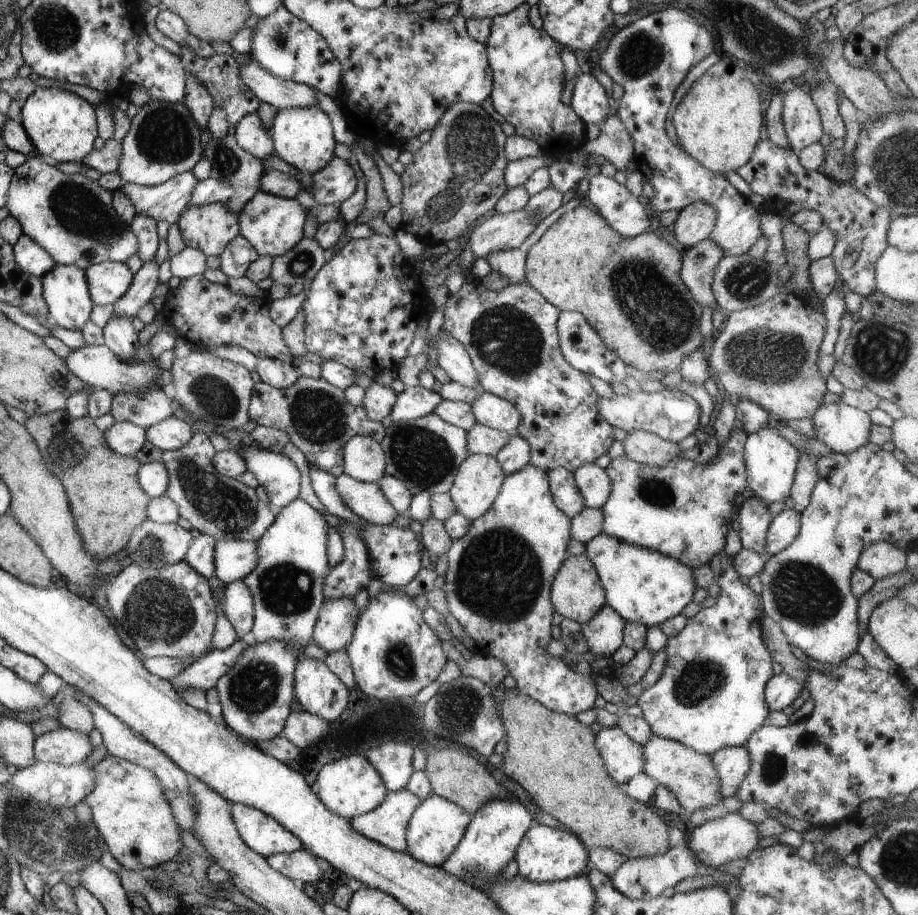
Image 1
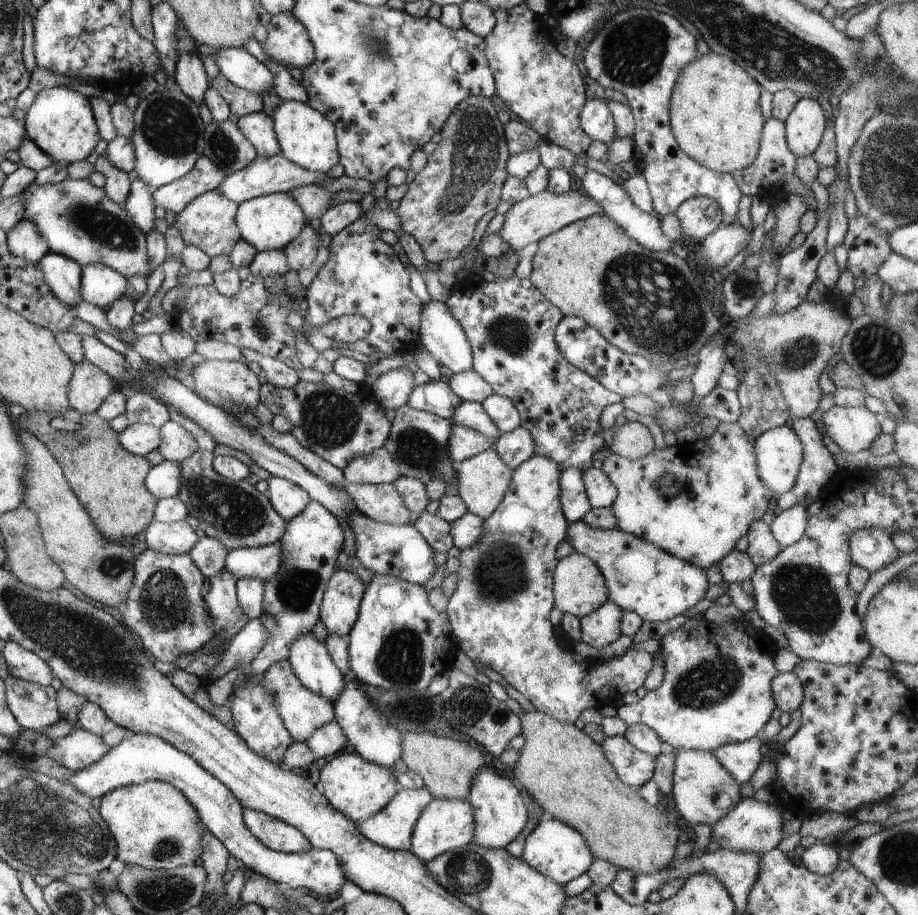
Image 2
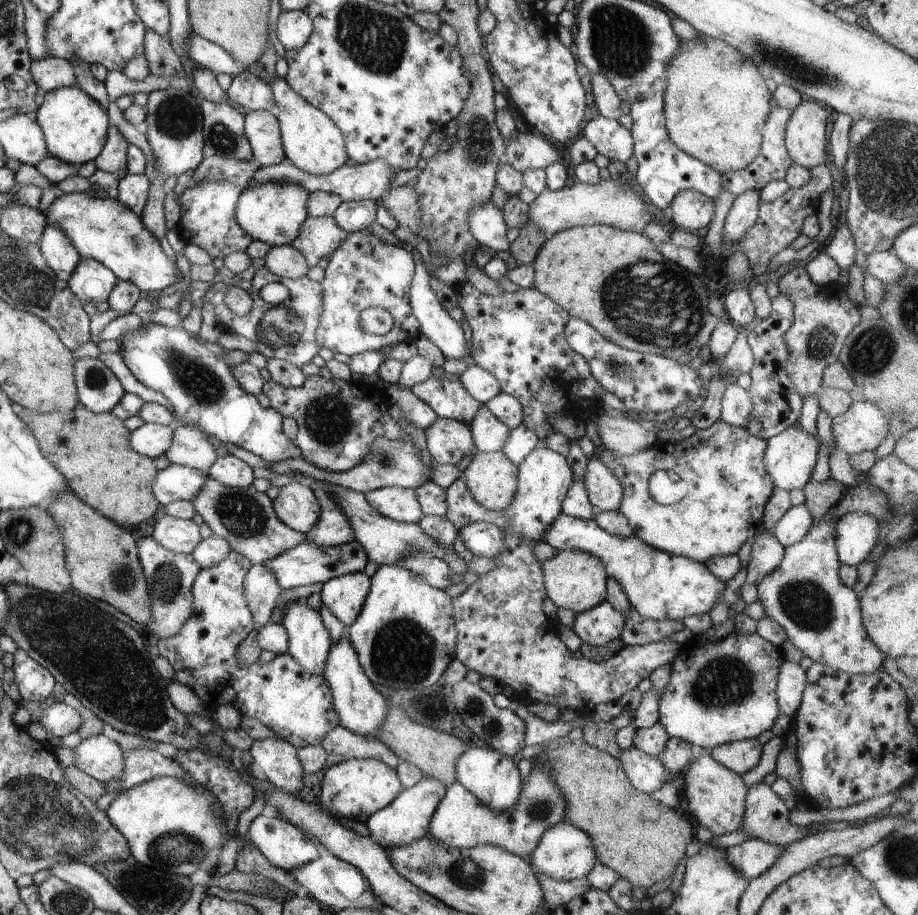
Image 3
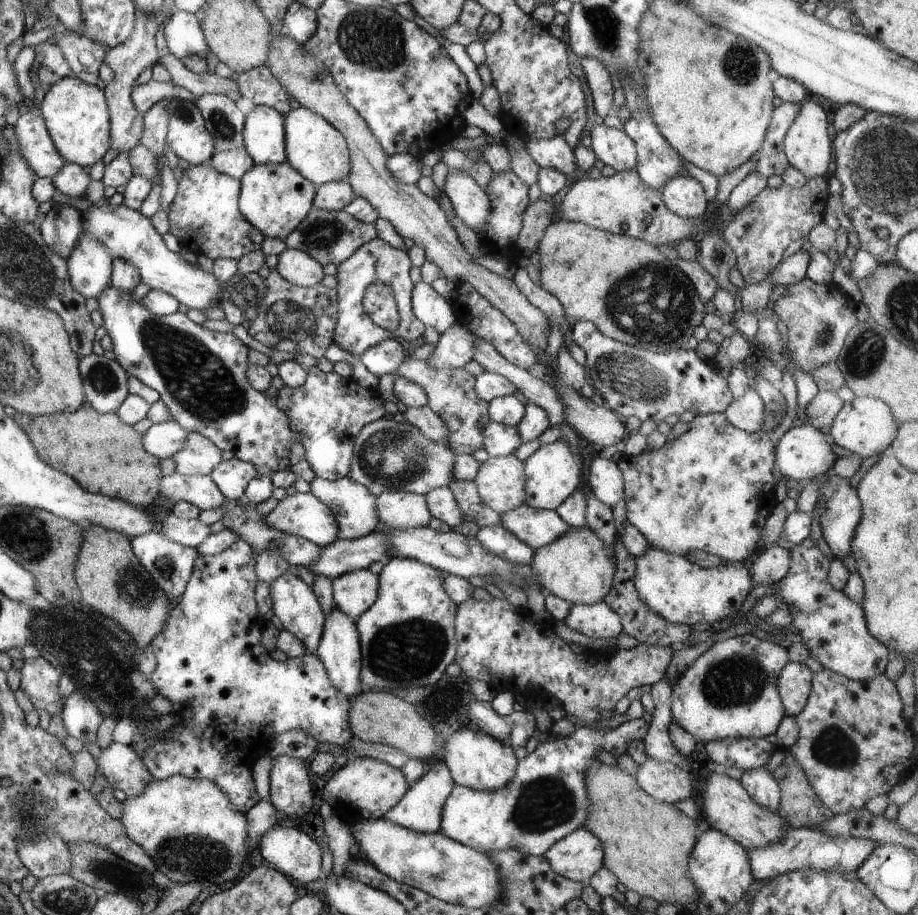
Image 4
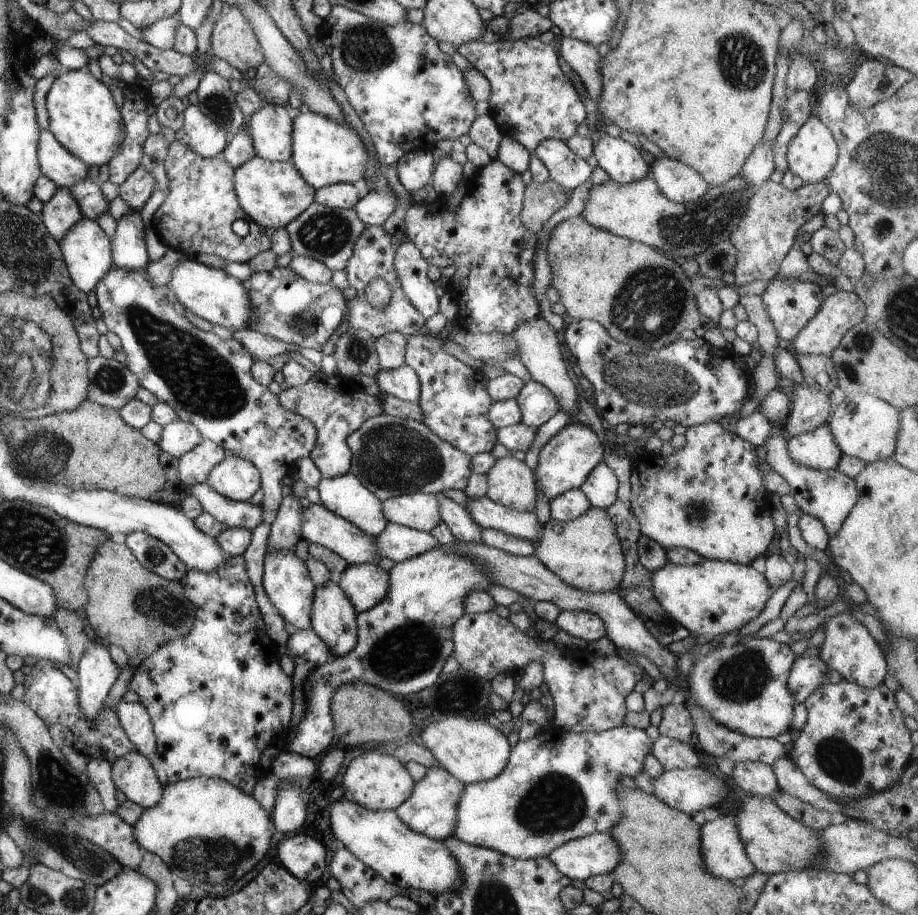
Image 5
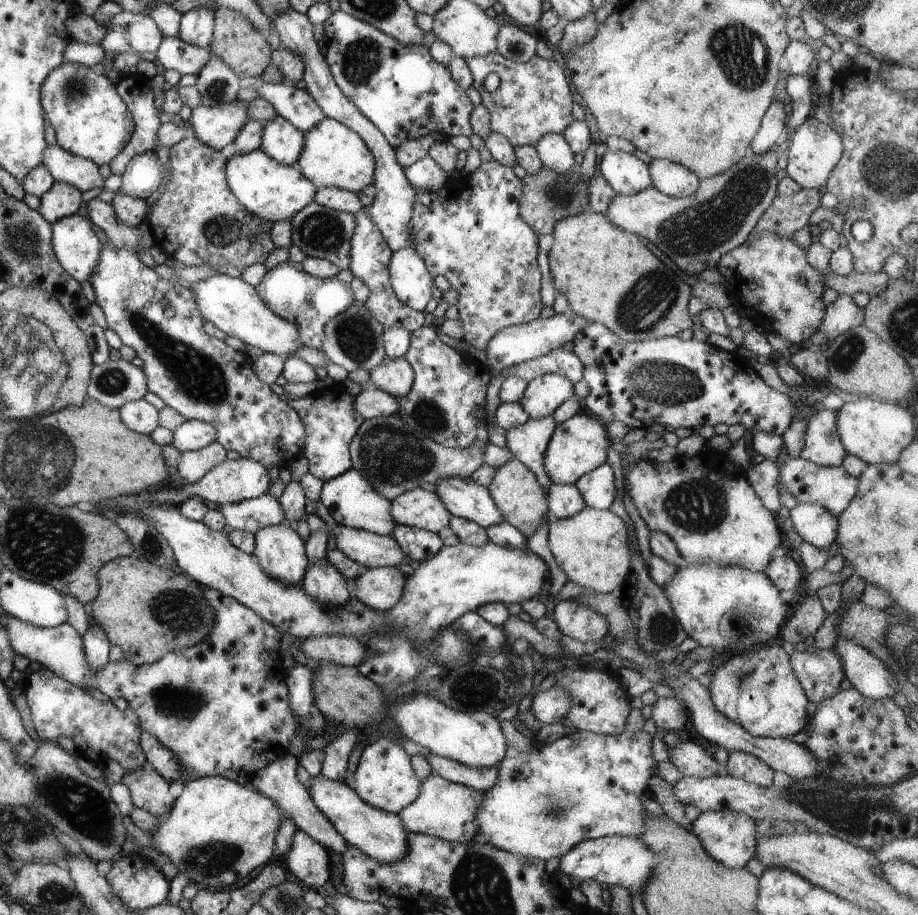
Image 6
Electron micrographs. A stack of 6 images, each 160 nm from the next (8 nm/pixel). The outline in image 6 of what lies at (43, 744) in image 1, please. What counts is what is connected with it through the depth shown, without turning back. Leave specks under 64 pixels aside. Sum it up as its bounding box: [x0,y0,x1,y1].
[121,765,175,819]

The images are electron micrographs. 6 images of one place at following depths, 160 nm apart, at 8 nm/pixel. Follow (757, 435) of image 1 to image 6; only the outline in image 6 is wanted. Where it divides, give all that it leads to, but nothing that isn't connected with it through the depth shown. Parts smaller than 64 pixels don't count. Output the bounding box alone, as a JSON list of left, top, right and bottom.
[800,408,846,467]

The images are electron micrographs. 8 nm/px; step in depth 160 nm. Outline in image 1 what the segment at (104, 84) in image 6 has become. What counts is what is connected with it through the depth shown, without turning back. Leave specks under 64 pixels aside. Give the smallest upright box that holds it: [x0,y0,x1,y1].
[21,87,96,163]

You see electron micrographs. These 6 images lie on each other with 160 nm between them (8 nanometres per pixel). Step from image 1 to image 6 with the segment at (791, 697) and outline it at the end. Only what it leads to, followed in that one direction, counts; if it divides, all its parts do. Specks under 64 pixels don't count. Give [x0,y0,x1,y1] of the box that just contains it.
[790,648,846,703]

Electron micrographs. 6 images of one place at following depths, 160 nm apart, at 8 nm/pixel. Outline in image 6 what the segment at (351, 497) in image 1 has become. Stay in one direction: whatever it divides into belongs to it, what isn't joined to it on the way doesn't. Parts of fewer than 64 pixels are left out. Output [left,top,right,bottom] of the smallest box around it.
[390,487,451,533]

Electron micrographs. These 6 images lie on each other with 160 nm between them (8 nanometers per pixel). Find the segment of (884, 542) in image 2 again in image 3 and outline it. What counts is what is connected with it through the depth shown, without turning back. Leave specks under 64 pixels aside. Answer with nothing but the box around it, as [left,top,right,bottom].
[836,512,880,566]

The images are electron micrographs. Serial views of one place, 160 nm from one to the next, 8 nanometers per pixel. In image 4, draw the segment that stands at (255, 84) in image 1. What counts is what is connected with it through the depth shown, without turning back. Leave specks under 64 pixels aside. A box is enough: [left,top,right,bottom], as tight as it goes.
[164,11,211,60]

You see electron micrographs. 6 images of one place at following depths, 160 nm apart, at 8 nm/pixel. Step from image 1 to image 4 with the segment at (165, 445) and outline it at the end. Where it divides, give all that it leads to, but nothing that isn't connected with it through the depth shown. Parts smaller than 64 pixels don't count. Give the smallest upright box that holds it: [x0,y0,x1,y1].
[172,433,221,475]

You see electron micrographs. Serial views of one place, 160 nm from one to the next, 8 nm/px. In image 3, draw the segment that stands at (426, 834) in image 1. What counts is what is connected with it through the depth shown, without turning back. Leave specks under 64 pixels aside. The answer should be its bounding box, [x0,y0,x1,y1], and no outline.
[428,762,566,859]

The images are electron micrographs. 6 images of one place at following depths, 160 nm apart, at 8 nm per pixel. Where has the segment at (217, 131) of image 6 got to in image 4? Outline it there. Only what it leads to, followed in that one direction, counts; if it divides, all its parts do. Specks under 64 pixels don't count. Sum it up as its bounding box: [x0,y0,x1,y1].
[167,98,215,166]

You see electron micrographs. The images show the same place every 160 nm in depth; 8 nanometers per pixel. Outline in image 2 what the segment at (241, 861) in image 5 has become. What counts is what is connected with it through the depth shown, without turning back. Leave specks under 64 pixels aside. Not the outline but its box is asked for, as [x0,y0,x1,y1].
[101,781,202,869]

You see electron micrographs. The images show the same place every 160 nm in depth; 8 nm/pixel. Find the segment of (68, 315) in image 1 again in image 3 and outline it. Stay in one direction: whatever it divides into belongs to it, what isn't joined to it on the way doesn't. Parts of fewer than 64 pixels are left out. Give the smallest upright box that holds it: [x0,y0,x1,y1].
[38,223,81,282]

